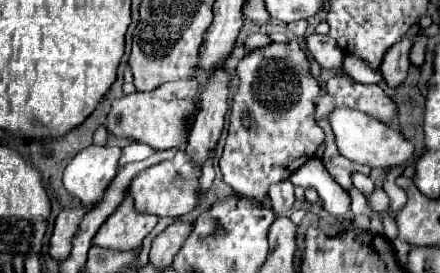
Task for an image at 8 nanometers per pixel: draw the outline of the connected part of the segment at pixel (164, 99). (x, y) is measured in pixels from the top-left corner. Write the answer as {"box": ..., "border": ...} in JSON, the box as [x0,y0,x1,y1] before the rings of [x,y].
{"box":[106,80,198,150],"border":[[[182,80],[182,82],[168,82],[150,92],[134,92],[122,96],[112,102],[108,112],[106,128],[116,136],[130,136],[136,142],[150,144],[158,150],[168,148],[184,148],[188,142],[188,132],[192,126],[192,116],[196,112],[196,94],[198,94],[198,80]]]}

